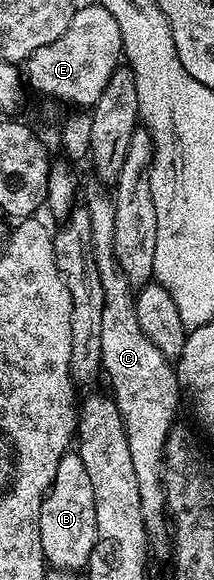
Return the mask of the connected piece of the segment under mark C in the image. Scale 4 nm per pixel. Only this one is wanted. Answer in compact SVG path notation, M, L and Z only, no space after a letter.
M92 182L92 185L88 188L88 201L86 201L86 207L90 214L90 234L92 235L92 257L94 262L98 266L98 278L102 278L102 298L104 299L104 305L102 306L102 358L100 359L102 365L103 375L108 375L108 382L112 386L110 394L115 400L120 413L122 414L122 420L126 426L126 436L130 442L130 458L134 461L134 474L138 474L138 494L142 494L142 514L144 515L144 521L147 522L149 529L156 530L163 522L166 522L166 489L164 486L164 451L166 450L166 442L168 441L168 432L177 423L176 411L180 408L180 396L182 397L182 385L178 379L178 372L175 367L170 365L169 357L162 354L160 350L148 338L146 334L142 334L142 326L138 326L138 314L136 313L136 298L134 295L134 288L126 278L126 274L122 274L122 266L118 266L118 258L114 254L114 206L112 205L113 197L108 196L104 192L105 189L101 187L99 183Z

